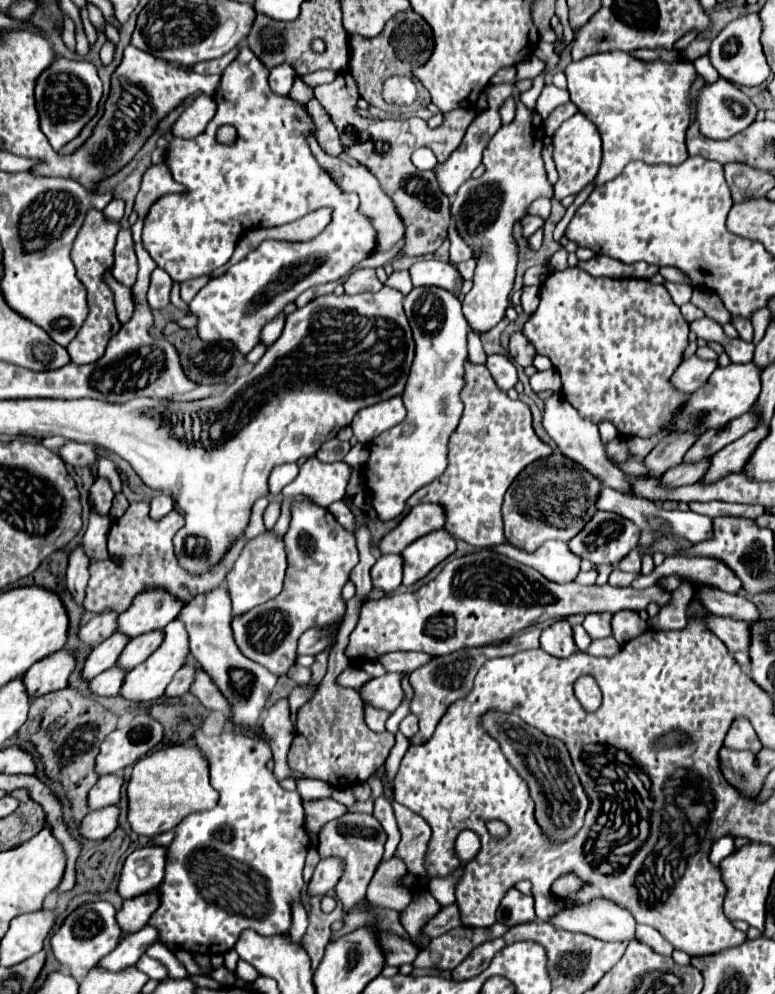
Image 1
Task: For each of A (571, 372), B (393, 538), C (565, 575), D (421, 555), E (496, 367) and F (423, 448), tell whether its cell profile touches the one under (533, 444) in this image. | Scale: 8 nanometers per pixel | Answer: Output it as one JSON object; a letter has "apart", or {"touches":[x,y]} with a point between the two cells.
{"A":"apart","B":{"touches":[438,505]},"C":{"touches":[496,544]},"D":{"touches":[449,533]},"E":{"touches":[494,379]},"F":{"touches":[449,437]}}

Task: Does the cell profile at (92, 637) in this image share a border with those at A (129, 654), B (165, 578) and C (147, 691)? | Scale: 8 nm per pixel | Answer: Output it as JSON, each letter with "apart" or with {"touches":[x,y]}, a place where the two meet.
{"A":"apart","B":{"touches":[107,611]},"C":"apart"}

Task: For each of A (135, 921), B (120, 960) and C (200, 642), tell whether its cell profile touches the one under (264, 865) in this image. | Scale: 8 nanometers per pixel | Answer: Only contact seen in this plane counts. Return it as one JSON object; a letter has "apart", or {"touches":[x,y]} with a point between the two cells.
{"A":{"touches":[156,908]},"B":{"touches":[156,929]},"C":{"touches":[244,734]}}

